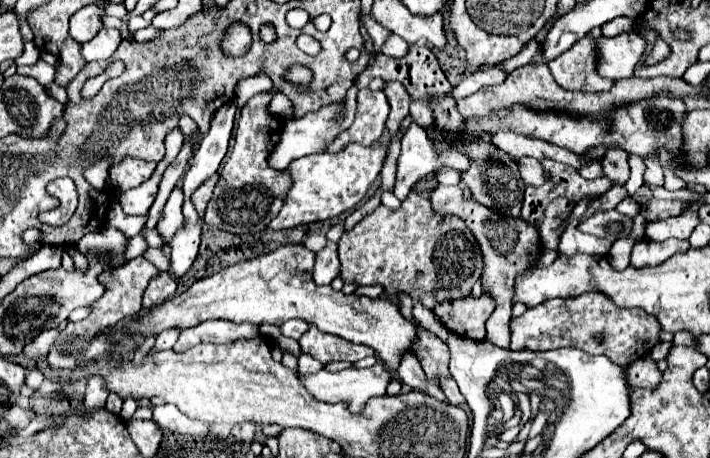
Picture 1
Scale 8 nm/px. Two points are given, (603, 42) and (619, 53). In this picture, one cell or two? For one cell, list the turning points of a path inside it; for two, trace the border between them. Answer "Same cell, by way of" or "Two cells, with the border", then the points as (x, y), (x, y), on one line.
Same cell, by way of (611, 50)

